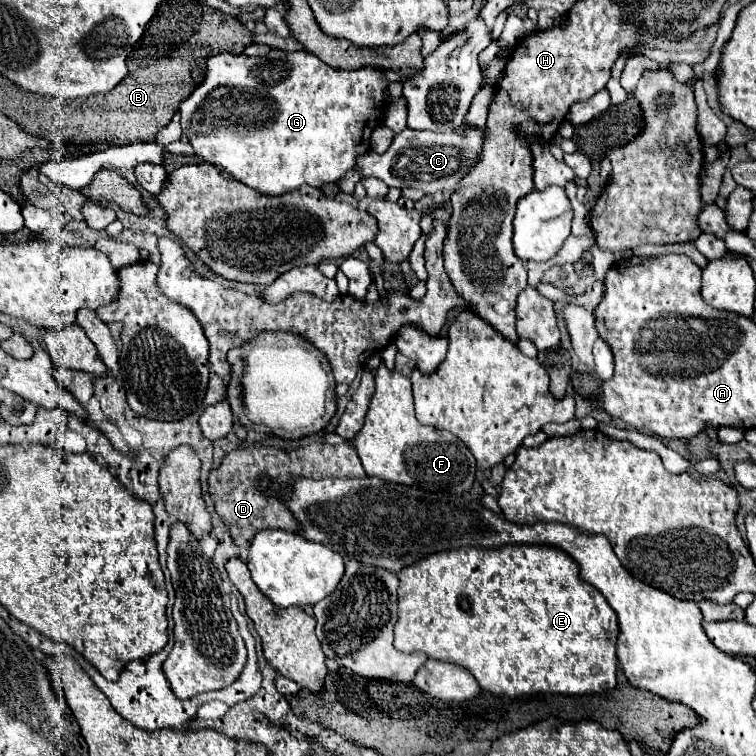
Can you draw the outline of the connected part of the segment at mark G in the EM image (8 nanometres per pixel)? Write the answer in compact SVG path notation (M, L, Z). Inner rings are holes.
M272 49L268 55L264 57L246 57L246 55L232 55L232 53L216 53L216 55L208 55L206 59L206 75L204 81L190 93L190 97L186 97L180 103L180 123L182 123L182 131L188 137L190 145L194 147L196 155L202 157L204 161L222 167L228 175L232 175L234 179L246 183L248 187L266 193L266 195L282 195L286 191L294 191L300 185L308 183L312 187L322 187L326 183L334 183L338 181L348 169L354 167L354 161L358 155L364 155L370 149L370 135L374 131L374 127L382 121L382 113L386 107L384 101L384 89L386 89L386 81L382 77L380 69L358 69L358 71L342 71L342 69L334 69L328 67L326 63L322 63L318 57L314 57L308 51L282 51L282 49ZM262 97L262 105L256 105L256 101ZM226 115L238 115L238 127L230 127L230 121Z

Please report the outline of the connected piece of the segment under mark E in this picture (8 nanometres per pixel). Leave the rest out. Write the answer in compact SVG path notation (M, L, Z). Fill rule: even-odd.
M506 545L480 551L464 547L434 553L398 573L398 621L394 647L404 653L422 651L430 659L448 661L474 675L484 691L520 697L528 693L588 695L616 687L616 641L620 627L606 597L584 583L570 555L548 545Z

